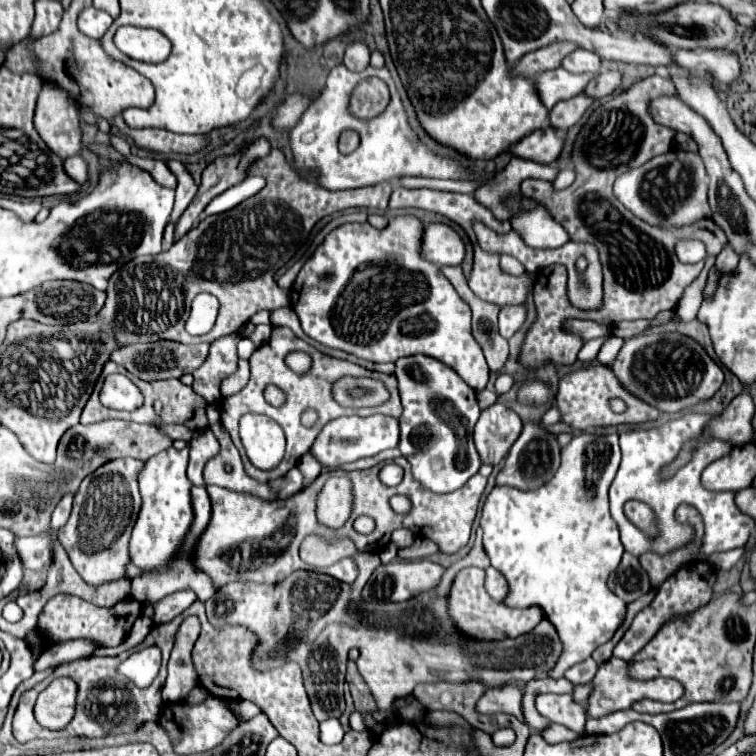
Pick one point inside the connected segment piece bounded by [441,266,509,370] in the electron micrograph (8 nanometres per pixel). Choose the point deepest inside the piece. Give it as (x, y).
(485, 330)

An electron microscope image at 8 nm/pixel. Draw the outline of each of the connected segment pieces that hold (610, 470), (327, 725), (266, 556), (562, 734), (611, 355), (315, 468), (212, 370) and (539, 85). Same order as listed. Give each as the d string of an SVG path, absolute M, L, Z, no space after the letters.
M581 432L569 442L569 446L563 448L561 466L547 484L531 492L521 492L509 486L495 486L483 506L479 522L483 530L483 548L491 560L491 566L497 568L509 584L509 592L503 604L509 608L539 606L547 620L553 622L563 642L563 654L559 656L555 668L548 672L548 676L554 679L564 677L571 666L587 660L597 646L611 640L625 618L627 604L607 588L609 570L619 566L623 554L619 530L609 514L607 500L609 486L619 468L619 460L621 452L617 434Z
M337 718L325 720L325 722L321 722L321 726L319 726L319 738L321 738L321 742L325 742L325 744L339 744L339 742L343 740L343 734L345 734L345 730L343 730L343 726L339 724Z
M331 474L317 478L305 492L297 492L283 502L265 502L249 494L209 486L211 522L199 536L193 552L193 566L205 572L217 590L227 582L247 580L279 584L295 570L311 570L299 558L299 546L307 534L321 534L321 526L315 518L315 498L329 476Z
M551 724L547 730L541 732L541 736L549 742L563 742L563 740L575 740L579 734L575 732L569 732L565 726L561 724Z
M610 335L599 350L597 355L599 362L603 362L605 366L609 366L609 364L615 360L615 356L618 355L623 343L624 340L622 338Z
M307 452L307 454L299 460L299 470L305 472L305 480L303 480L303 488L305 488L311 480L315 480L315 478L319 476L321 466L319 466L319 462L315 462L313 456L309 456L309 452Z
M229 334L217 338L205 362L193 370L193 384L191 388L203 396L209 404L215 404L221 400L221 380L227 378L237 370L237 342L241 340L239 334Z
M555 68L543 74L537 74L535 90L539 90L539 100L551 110L557 102L567 100L575 94L581 94L581 90L587 86L591 78L595 76L593 74L571 74L565 68Z

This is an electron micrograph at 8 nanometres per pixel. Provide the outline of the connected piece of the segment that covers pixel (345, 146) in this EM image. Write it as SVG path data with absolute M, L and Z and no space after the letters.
M345 130L343 134L341 134L341 138L339 138L339 150L343 150L343 154L347 152L351 152L351 150L355 150L359 146L359 134L355 134L353 130Z

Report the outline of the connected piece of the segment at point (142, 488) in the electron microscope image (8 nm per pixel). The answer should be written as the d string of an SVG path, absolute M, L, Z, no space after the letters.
M189 448L185 450L163 450L155 458L149 458L139 472L139 492L141 492L141 510L133 526L129 542L131 564L143 570L159 570L169 564L181 546L189 526L191 526L191 482L185 474L189 460Z

